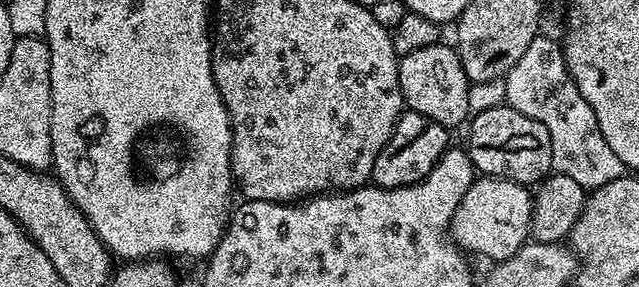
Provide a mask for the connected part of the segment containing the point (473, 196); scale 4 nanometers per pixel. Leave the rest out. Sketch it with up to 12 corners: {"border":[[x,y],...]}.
{"border":[[476,177],[451,237],[498,264],[531,232],[532,191]]}

